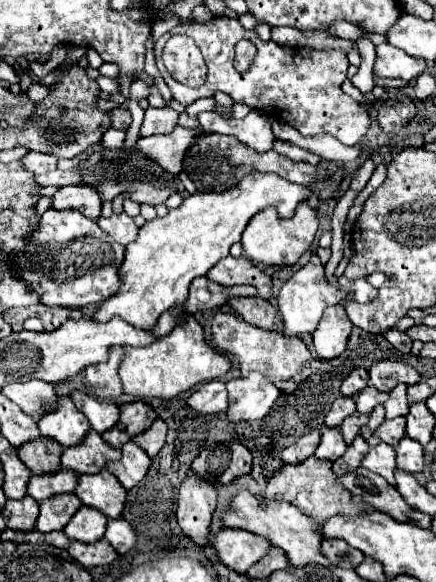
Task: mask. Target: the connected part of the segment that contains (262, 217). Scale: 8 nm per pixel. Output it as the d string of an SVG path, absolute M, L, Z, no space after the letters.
M300 203L296 207L296 213L292 219L280 219L278 213L270 207L266 211L260 211L258 215L254 215L254 219L250 219L250 223L246 225L244 233L242 233L242 247L244 247L244 255L258 263L258 265L294 265L300 255L310 247L310 243L314 241L318 229L318 221L316 221L316 213L314 209L310 209L306 203Z

